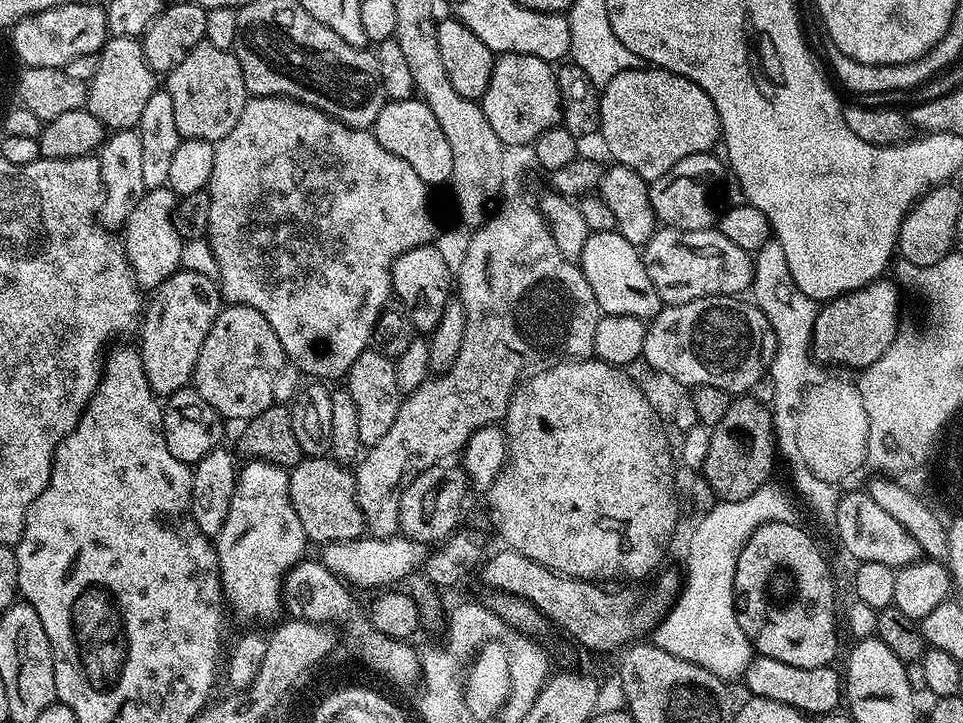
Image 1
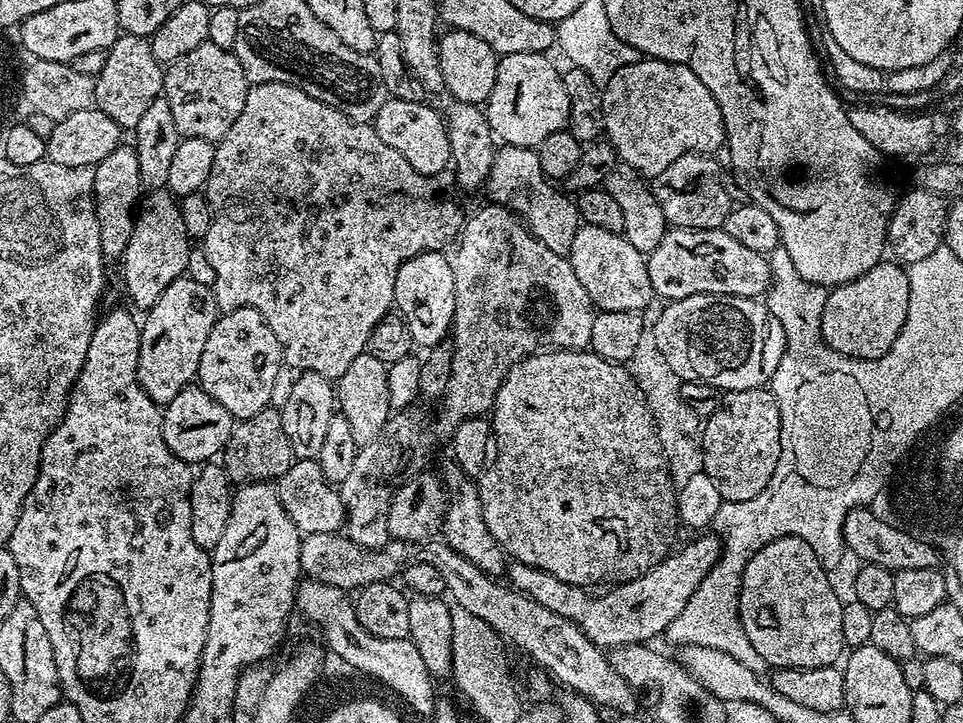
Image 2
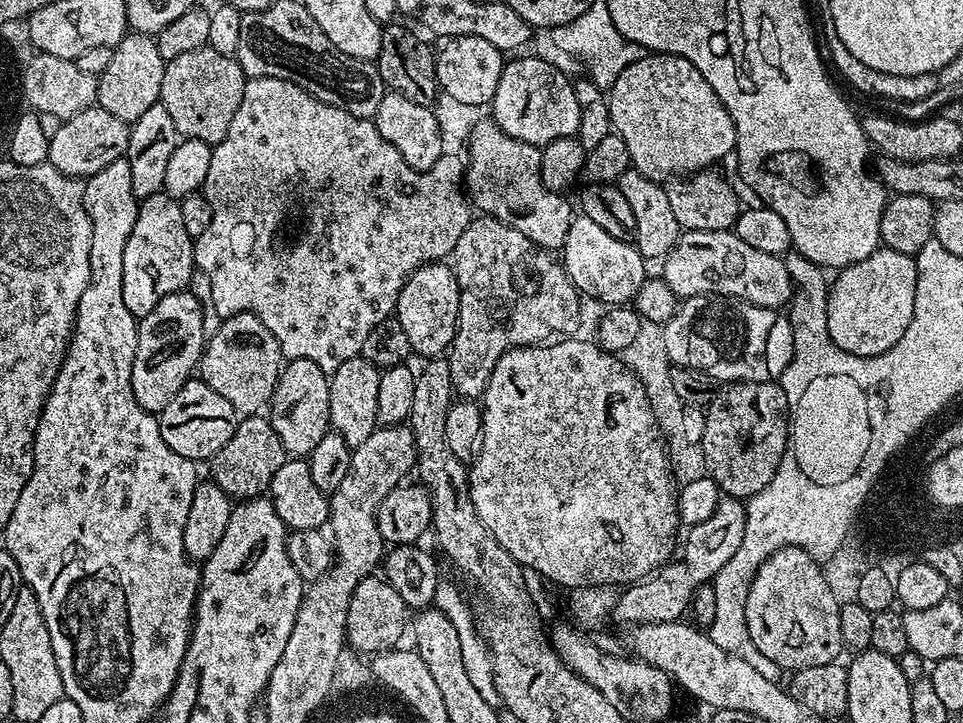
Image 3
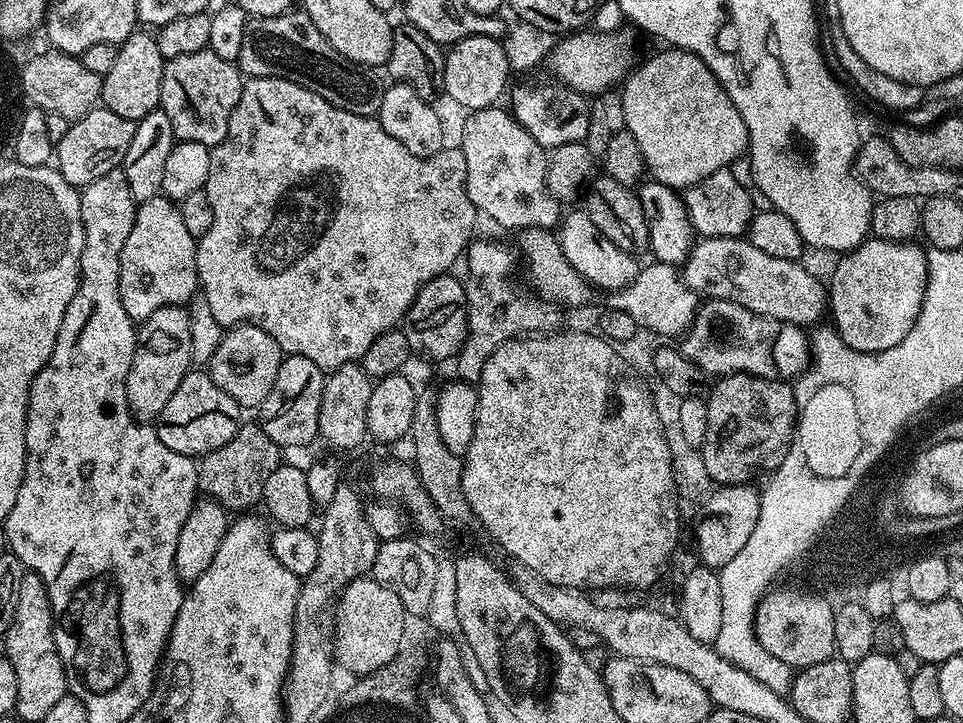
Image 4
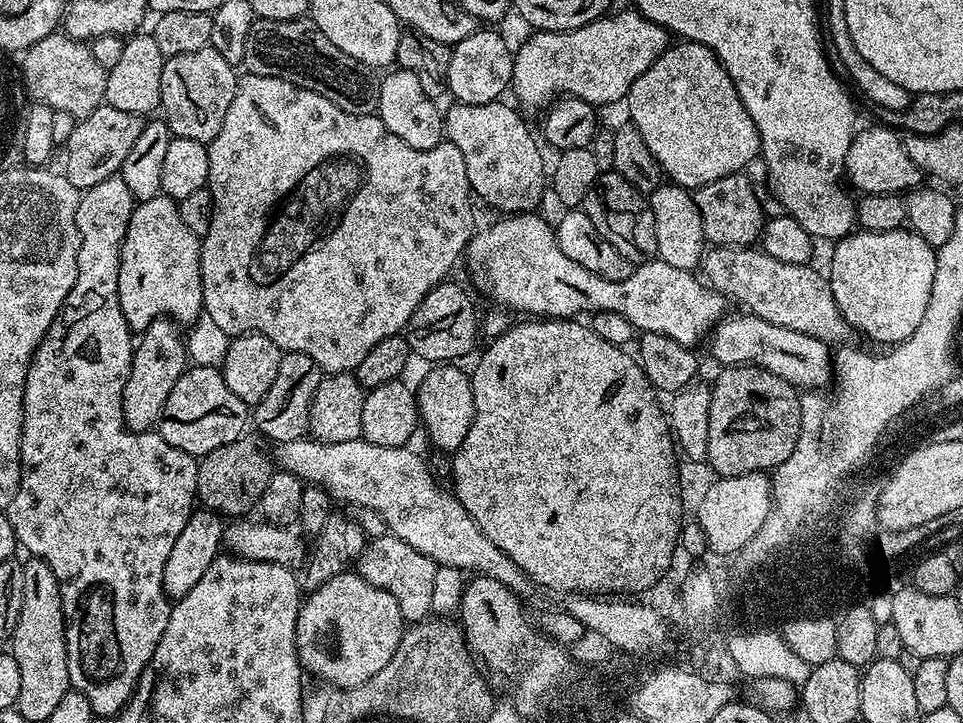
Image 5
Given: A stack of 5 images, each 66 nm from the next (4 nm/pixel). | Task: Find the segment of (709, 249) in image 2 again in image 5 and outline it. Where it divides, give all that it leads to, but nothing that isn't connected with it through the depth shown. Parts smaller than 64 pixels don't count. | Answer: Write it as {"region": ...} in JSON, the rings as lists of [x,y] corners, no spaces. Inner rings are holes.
{"region":[[[712,246],[704,253],[702,276],[709,288],[721,292],[729,301],[741,304],[745,313],[762,318],[766,322],[774,322],[774,326],[786,326],[786,330],[798,330],[798,334],[806,334],[810,338],[818,338],[829,346],[844,346],[854,336],[854,329],[842,318],[842,310],[838,310],[838,302],[834,302],[834,290],[830,290],[830,282],[823,271],[815,272],[815,267],[803,264],[794,266],[790,262],[778,262],[778,258],[770,258],[759,247],[722,248]]]}

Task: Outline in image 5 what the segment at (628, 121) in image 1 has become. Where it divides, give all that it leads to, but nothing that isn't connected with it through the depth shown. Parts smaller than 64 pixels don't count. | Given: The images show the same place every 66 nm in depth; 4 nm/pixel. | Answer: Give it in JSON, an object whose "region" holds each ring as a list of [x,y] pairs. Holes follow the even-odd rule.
{"region":[[[693,40],[676,42],[652,63],[646,74],[639,76],[630,86],[626,97],[627,119],[642,134],[642,142],[654,154],[663,175],[681,188],[695,190],[718,178],[735,176],[760,156],[760,135],[722,62],[705,44]]]}

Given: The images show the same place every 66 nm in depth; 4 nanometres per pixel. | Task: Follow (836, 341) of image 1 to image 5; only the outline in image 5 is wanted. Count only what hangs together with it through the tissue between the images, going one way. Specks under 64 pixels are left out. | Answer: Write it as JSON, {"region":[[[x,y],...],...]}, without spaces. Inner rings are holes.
{"region":[[[907,227],[885,232],[856,230],[835,241],[833,248],[836,249],[826,267],[826,275],[830,290],[834,290],[834,302],[838,302],[838,310],[842,310],[842,318],[846,318],[848,325],[876,344],[888,344],[884,346],[895,346],[914,336],[930,302],[937,249],[930,247],[926,238]]]}

